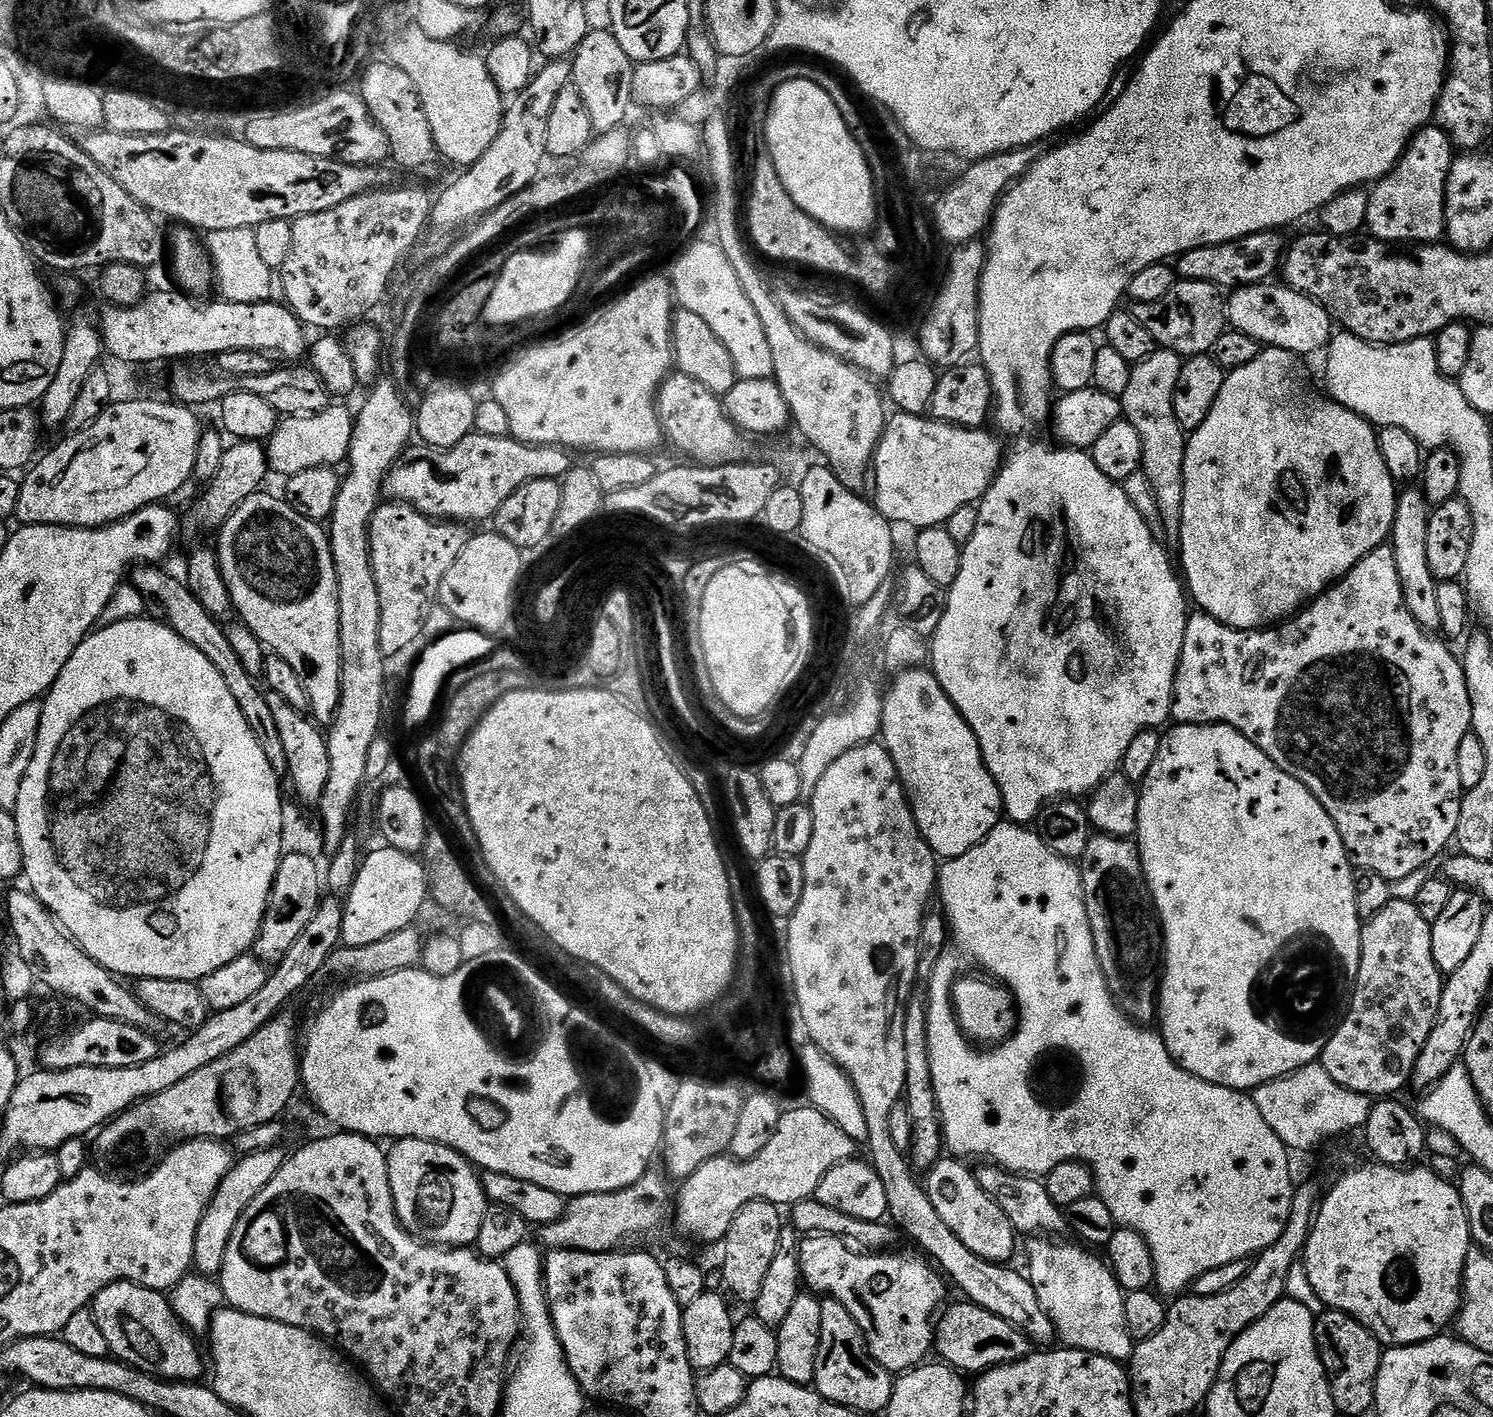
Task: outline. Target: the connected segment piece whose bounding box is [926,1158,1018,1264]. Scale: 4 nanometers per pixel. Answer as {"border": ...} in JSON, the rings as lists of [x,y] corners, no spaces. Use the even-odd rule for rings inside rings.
{"border":[[[952,1159],[956,1160],[937,1160],[927,1173],[929,1176],[926,1187],[930,1202],[934,1202],[934,1210],[938,1210],[942,1222],[946,1222],[946,1226],[950,1226],[954,1234],[958,1234],[966,1250],[974,1250],[974,1254],[995,1264],[1011,1261],[1008,1259],[1016,1252],[1018,1233],[1012,1227],[1010,1218],[1006,1218],[996,1199],[985,1188],[980,1187],[975,1171],[971,1167],[968,1169],[963,1159]]]}

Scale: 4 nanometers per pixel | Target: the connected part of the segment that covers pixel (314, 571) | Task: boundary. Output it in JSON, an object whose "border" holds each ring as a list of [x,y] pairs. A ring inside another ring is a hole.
{"border":[[[268,490],[256,492],[246,502],[234,510],[234,514],[226,521],[224,527],[219,529],[220,544],[218,543],[218,555],[220,557],[220,569],[224,575],[224,581],[228,587],[228,593],[232,596],[235,611],[240,611],[239,619],[248,625],[260,640],[260,643],[278,653],[284,660],[294,666],[294,670],[303,676],[304,688],[308,692],[308,705],[310,712],[317,721],[328,722],[336,715],[340,706],[340,691],[342,690],[342,650],[340,649],[340,583],[336,573],[336,563],[332,553],[332,542],[329,533],[323,523],[311,520],[304,515],[299,508],[293,506],[287,499],[279,500],[276,496],[271,496]]]}

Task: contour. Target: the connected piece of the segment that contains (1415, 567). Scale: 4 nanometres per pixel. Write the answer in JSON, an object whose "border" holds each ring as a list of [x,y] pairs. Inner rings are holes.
{"border":[[[1416,486],[1399,493],[1394,514],[1394,526],[1390,537],[1390,547],[1394,550],[1394,560],[1398,562],[1398,574],[1402,582],[1404,597],[1421,624],[1429,629],[1440,628],[1440,614],[1438,612],[1438,581],[1430,570],[1430,557],[1426,554],[1426,538],[1430,531],[1432,508],[1423,491]]]}

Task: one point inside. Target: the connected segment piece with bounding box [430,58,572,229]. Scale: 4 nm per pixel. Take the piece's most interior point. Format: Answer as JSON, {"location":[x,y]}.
{"location":[513,161]}

